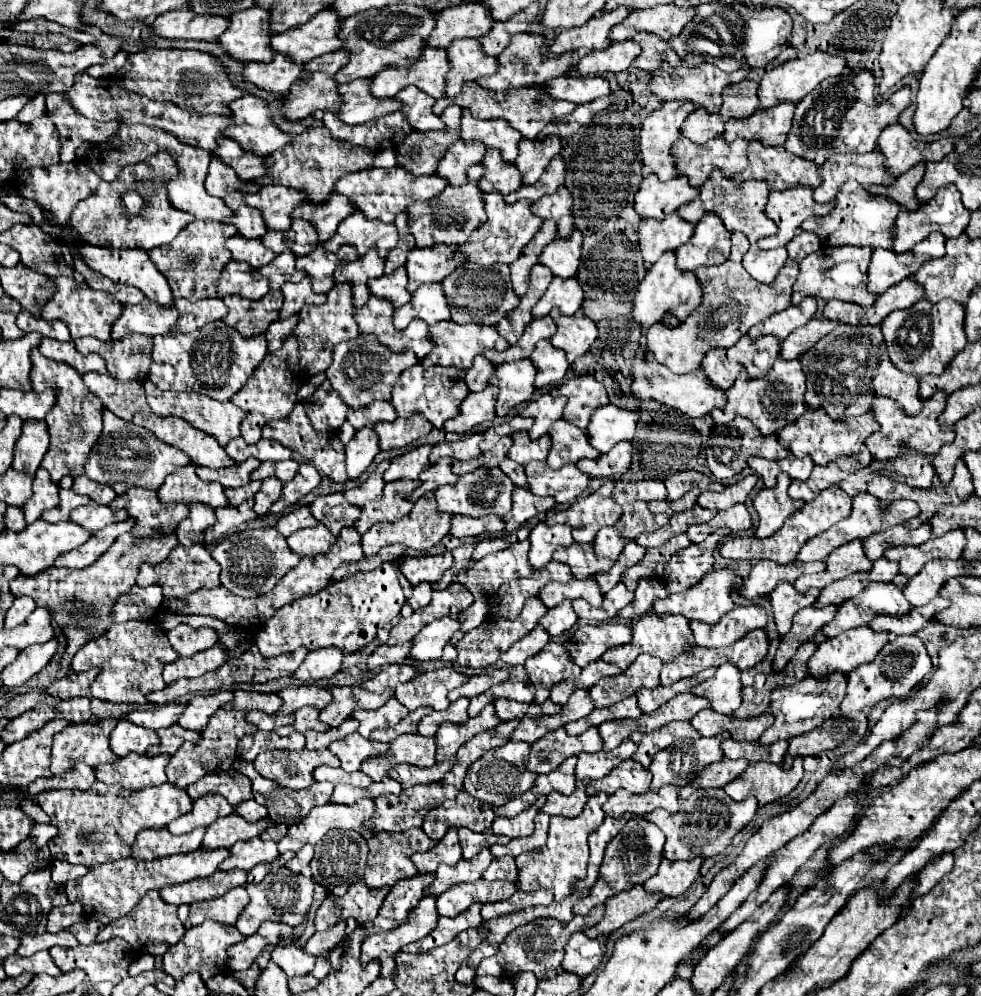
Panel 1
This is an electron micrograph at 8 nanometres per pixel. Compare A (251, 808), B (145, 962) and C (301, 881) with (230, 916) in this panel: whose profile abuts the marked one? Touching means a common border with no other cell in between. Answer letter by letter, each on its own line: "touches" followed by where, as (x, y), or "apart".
A: apart
B: apart
C: touches (245, 904)

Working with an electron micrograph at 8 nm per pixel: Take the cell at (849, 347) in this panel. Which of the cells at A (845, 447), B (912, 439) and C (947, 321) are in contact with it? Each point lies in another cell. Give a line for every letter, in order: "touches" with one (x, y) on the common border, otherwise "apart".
A: touches (833, 416)
B: touches (898, 404)
C: touches (889, 356)

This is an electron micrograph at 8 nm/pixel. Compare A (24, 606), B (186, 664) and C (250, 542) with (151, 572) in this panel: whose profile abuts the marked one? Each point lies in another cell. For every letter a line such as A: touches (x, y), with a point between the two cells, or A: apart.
A: apart
B: apart
C: touches (217, 563)

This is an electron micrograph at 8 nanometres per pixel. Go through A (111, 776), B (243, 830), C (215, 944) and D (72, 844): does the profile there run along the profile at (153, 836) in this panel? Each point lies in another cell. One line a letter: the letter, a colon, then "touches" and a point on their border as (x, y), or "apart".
A: apart
B: touches (203, 836)
C: apart
D: touches (140, 831)

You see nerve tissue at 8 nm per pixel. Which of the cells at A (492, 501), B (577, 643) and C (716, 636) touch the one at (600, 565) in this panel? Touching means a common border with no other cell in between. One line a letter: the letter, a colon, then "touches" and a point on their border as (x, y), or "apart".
A: apart
B: apart
C: apart

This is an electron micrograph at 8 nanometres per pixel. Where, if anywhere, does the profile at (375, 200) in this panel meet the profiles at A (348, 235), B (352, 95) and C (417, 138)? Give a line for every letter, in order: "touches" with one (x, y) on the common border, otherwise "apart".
A: touches (373, 218)
B: apart
C: touches (413, 173)

